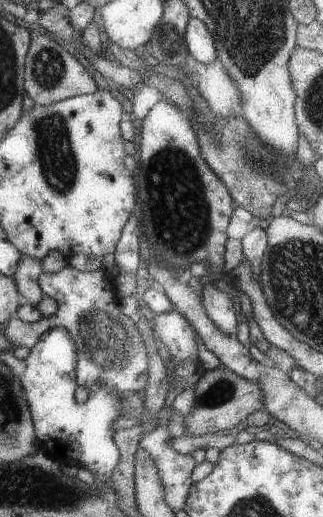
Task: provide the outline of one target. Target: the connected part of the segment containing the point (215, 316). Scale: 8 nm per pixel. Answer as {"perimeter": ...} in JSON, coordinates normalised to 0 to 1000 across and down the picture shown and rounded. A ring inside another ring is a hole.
{"perimeter":[[[638,545],[625,553],[622,578],[641,611],[700,648],[728,648],[737,629],[734,605],[718,592],[712,574],[669,557],[656,545]]]}

